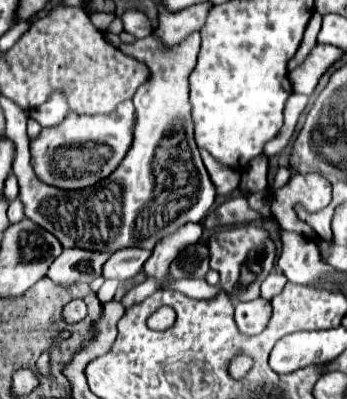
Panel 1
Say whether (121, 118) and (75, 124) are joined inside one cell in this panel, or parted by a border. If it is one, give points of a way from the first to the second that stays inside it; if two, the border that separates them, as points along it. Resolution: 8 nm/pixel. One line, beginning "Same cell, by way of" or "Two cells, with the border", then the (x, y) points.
Same cell, by way of (101, 128)

